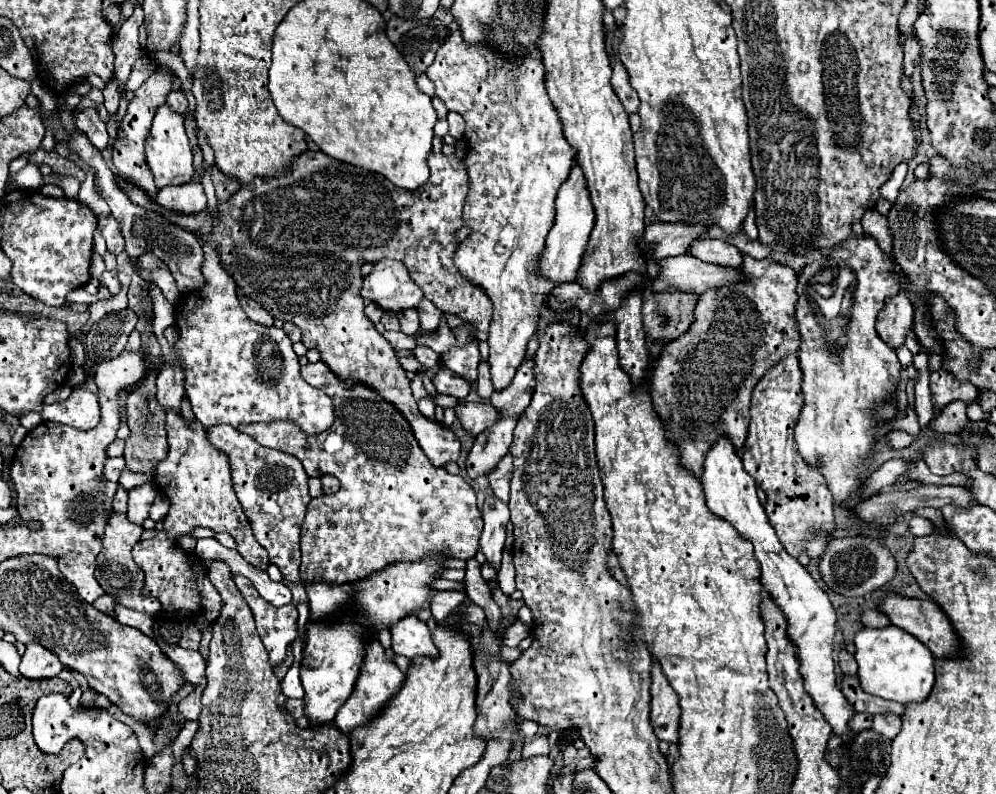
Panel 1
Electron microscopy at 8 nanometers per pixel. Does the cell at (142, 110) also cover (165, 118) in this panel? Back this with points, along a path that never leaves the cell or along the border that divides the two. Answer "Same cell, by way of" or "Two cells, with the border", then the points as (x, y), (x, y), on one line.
Two cells, with the border (159, 189), (146, 162), (145, 143), (150, 133), (156, 110), (167, 103)

